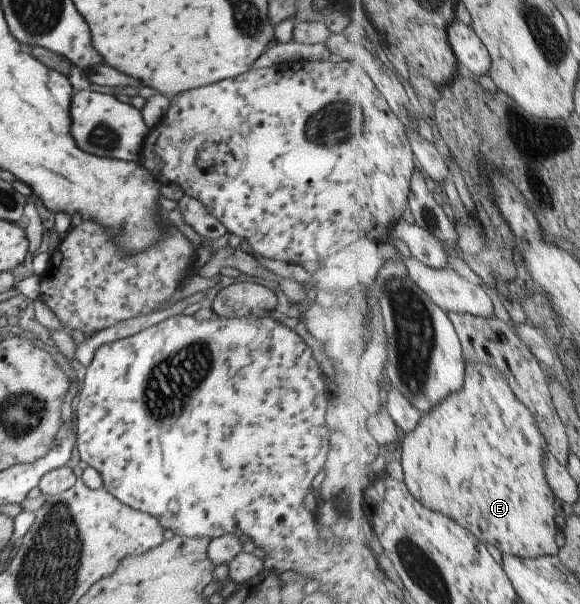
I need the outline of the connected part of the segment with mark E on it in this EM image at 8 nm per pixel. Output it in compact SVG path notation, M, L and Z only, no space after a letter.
M476 362L476 364L466 364L466 382L464 388L460 392L450 394L448 398L444 398L444 402L440 402L438 406L434 406L428 414L424 414L422 422L416 426L416 430L412 430L410 434L403 434L401 443L398 446L396 456L399 458L403 468L402 474L408 488L412 491L423 506L428 506L434 512L442 512L444 516L452 518L459 522L466 530L475 534L484 544L493 544L502 554L512 554L524 558L540 558L545 556L556 556L560 554L560 547L556 544L556 508L554 508L554 500L556 500L555 490L552 490L546 471L544 470L544 458L546 458L548 446L544 434L540 430L536 422L535 415L524 406L524 402L514 394L514 390L510 388L506 376L490 364L484 362Z

